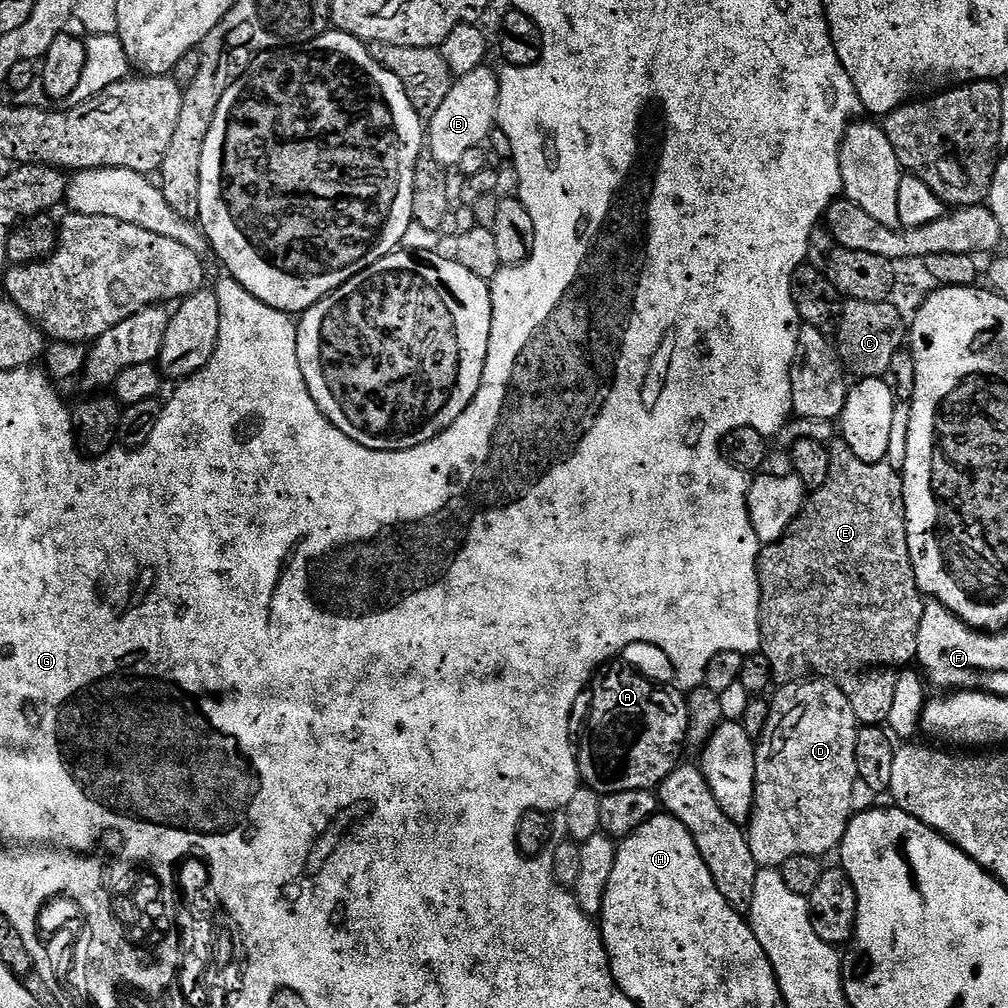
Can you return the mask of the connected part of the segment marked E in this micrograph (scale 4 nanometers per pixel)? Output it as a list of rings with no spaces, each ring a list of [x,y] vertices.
[[[843,439],[835,440],[828,448],[830,474],[824,485],[815,489],[805,499],[804,509],[800,511],[796,521],[788,527],[784,537],[773,544],[763,545],[760,549],[760,651],[766,658],[770,658],[772,678],[777,685],[803,682],[811,676],[828,680],[834,686],[838,686],[838,690],[842,690],[846,698],[850,698],[850,706],[854,706],[854,714],[861,725],[884,726],[887,725],[890,710],[894,706],[894,686],[898,686],[900,673],[911,665],[908,663],[916,660],[918,626],[922,626],[926,600],[916,586],[914,566],[910,562],[903,475],[886,462],[879,464],[862,462]]]

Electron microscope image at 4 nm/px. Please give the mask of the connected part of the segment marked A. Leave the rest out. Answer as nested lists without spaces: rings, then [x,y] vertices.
[[[609,662],[597,671],[590,685],[592,709],[584,737],[578,740],[578,763],[581,781],[595,792],[609,796],[622,790],[656,790],[660,783],[680,767],[686,752],[688,733],[688,701],[685,693],[675,686],[663,688],[635,672],[628,664]]]

